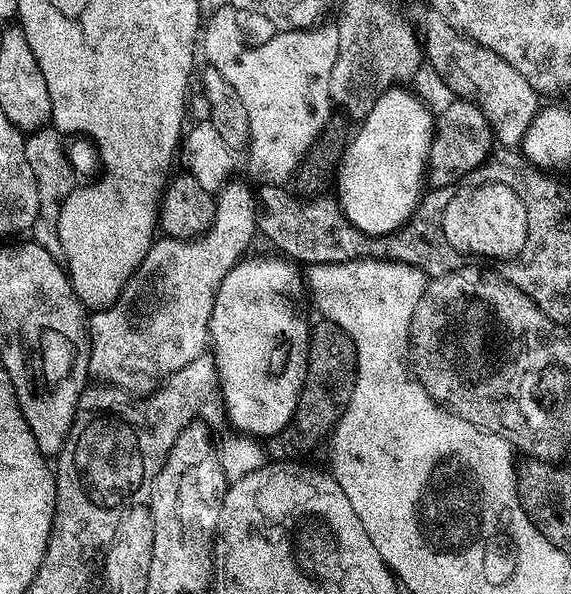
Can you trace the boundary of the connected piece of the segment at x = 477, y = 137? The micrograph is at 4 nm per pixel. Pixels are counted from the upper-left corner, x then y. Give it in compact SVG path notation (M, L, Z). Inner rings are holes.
M457 98L434 120L432 154L428 157L431 187L450 187L452 184L460 184L466 174L470 174L475 168L481 168L493 152L494 137L486 114L482 114L480 107L471 100Z

